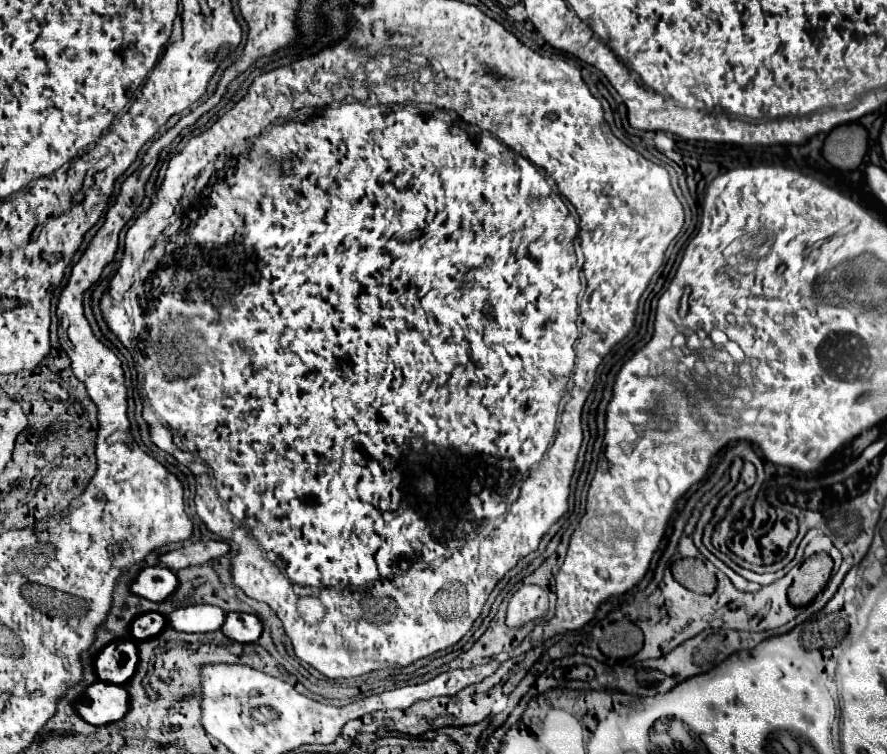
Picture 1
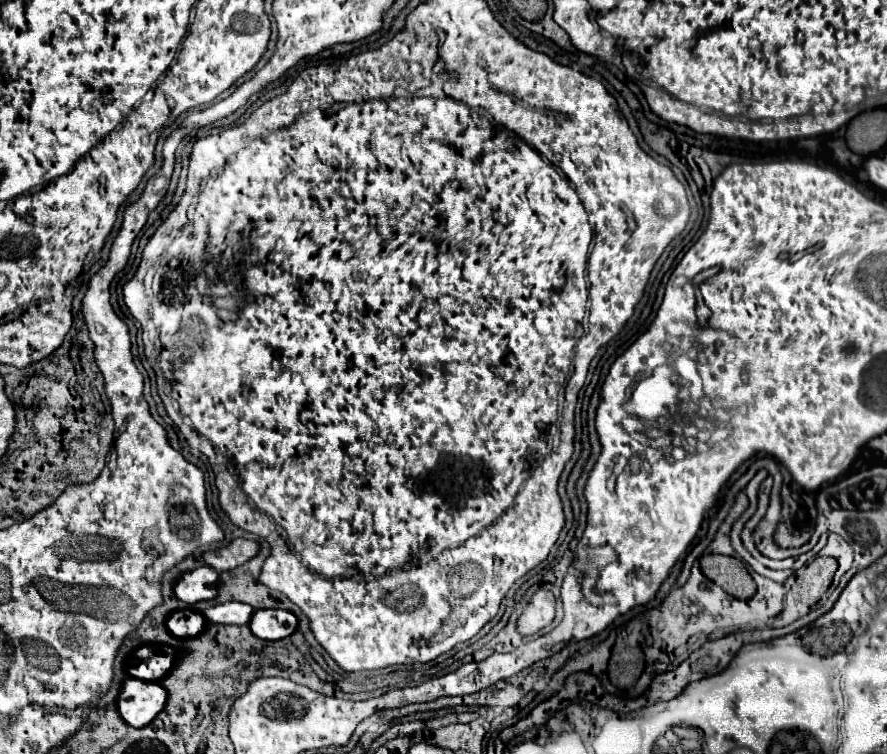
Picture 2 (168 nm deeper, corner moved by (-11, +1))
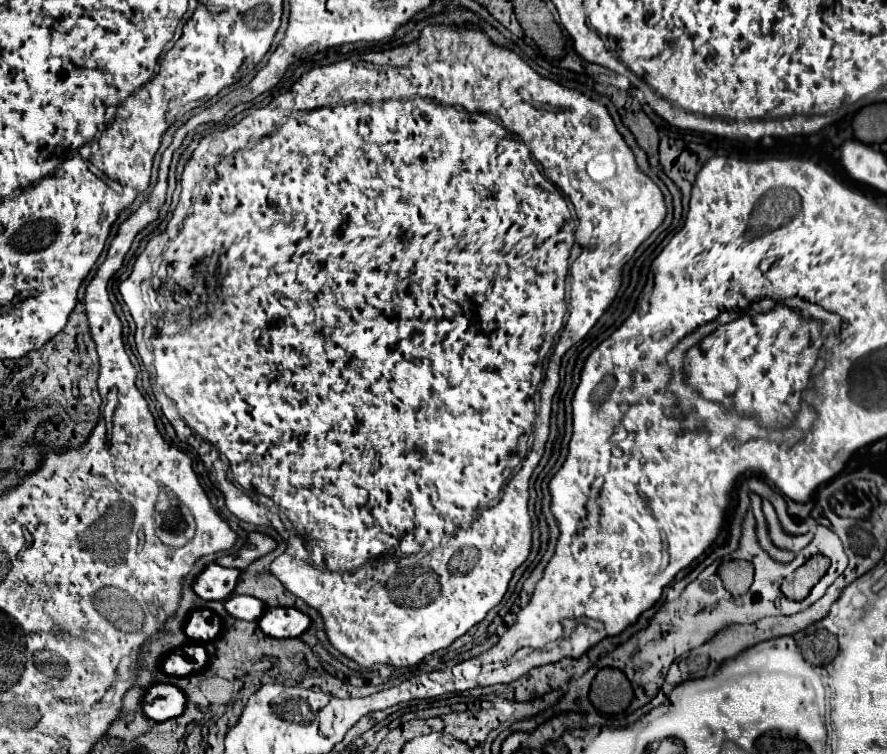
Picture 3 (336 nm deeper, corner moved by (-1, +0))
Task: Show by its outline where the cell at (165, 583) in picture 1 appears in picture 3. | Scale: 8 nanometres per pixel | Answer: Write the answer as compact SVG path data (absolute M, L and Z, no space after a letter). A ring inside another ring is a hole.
M208 565L196 577L192 591L196 593L196 597L200 597L204 601L226 599L234 591L238 575L240 575L240 571L236 571L236 569L226 569L220 565Z

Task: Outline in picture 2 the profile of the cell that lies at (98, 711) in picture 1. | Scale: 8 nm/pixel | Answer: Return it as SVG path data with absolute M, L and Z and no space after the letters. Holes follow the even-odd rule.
M126 680L118 698L118 710L126 724L134 728L148 726L166 706L168 692L160 682Z

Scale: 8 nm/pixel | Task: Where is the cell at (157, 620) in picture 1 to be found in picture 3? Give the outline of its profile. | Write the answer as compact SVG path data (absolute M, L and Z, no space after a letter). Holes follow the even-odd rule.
M196 609L188 617L184 633L192 641L206 643L216 637L216 633L220 633L220 617L210 609Z

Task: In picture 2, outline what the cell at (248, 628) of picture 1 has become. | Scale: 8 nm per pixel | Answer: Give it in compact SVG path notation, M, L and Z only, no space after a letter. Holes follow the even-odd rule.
M256 610L250 620L250 630L264 640L282 640L296 632L298 618L290 610Z

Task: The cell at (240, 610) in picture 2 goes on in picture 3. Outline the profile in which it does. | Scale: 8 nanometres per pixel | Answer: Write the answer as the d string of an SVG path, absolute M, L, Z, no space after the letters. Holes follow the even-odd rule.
M232 595L224 601L224 609L230 617L234 619L244 619L244 621L256 621L260 619L260 615L264 613L266 605L256 599L256 597L248 597L248 595Z

